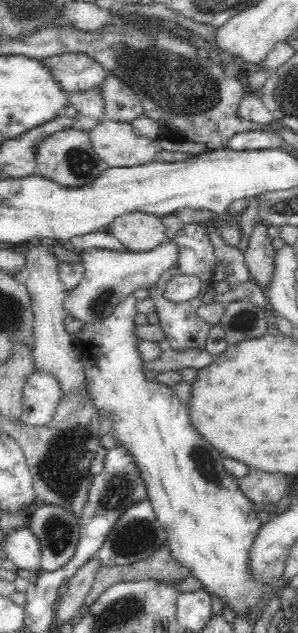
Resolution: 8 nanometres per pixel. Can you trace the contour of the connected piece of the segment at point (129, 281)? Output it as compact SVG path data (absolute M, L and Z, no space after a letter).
M163 241L154 249L145 252L116 251L115 249L90 248L81 253L85 272L82 281L71 290L64 299L65 315L78 319L82 323L104 321L114 313L114 307L138 289L148 288L169 270L178 257L178 246L170 241Z

